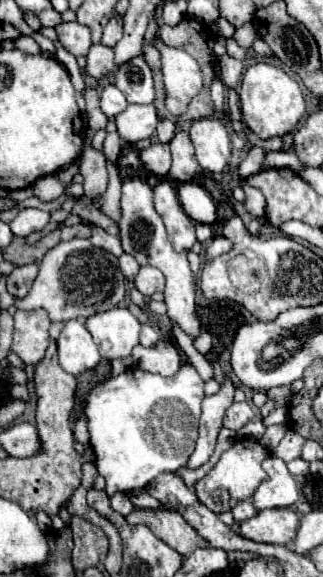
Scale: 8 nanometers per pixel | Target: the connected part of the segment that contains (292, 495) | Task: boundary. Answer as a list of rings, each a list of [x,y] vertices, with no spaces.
[[[270,454],[264,460],[264,470],[268,474],[268,480],[262,482],[256,494],[252,496],[252,504],[256,512],[262,512],[266,508],[292,506],[298,500],[298,490],[286,464],[274,454]]]

